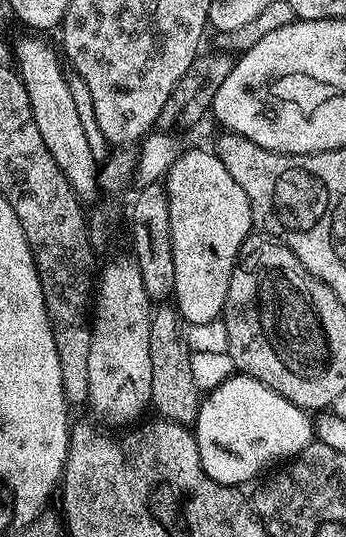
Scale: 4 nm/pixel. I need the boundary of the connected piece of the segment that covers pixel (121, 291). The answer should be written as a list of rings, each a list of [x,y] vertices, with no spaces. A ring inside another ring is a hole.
[[[127,259],[112,260],[105,268],[103,265],[94,288],[88,404],[93,414],[101,416],[106,423],[132,426],[144,411],[149,411],[152,402],[150,322],[154,302],[146,294],[142,270],[138,270],[135,259]]]

